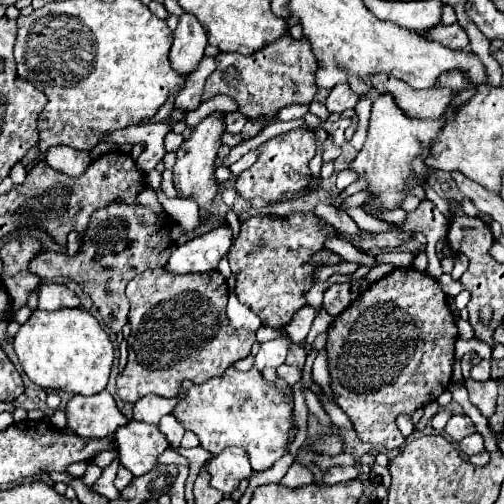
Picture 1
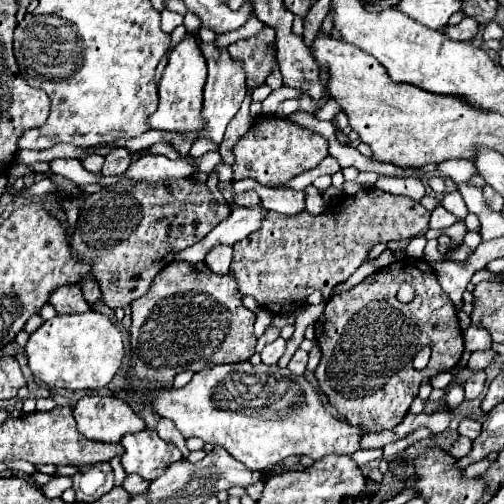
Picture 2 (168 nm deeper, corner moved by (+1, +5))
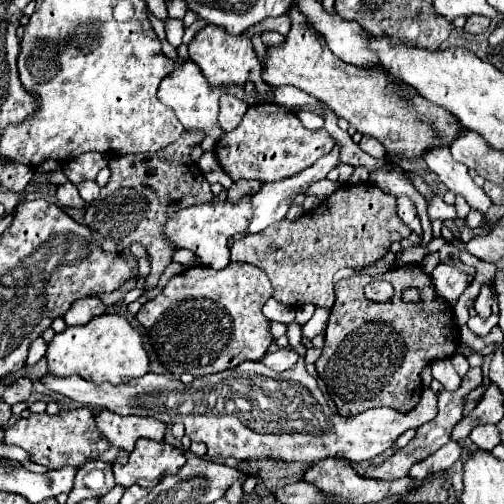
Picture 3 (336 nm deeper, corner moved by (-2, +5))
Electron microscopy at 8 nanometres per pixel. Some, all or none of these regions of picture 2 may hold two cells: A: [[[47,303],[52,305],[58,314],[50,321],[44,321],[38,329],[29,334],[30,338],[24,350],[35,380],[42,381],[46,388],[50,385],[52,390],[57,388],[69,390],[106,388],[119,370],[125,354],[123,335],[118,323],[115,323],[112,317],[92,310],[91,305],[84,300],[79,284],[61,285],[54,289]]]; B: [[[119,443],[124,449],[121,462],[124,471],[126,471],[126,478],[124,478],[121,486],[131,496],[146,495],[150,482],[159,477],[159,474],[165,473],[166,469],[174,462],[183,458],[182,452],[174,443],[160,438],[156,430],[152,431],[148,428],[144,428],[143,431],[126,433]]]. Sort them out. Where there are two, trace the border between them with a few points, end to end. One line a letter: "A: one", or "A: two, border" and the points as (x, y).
A: two, border (91, 309), (78, 313), (64, 312), (58, 314)
B: two, border (126, 474), (137, 473), (149, 482)

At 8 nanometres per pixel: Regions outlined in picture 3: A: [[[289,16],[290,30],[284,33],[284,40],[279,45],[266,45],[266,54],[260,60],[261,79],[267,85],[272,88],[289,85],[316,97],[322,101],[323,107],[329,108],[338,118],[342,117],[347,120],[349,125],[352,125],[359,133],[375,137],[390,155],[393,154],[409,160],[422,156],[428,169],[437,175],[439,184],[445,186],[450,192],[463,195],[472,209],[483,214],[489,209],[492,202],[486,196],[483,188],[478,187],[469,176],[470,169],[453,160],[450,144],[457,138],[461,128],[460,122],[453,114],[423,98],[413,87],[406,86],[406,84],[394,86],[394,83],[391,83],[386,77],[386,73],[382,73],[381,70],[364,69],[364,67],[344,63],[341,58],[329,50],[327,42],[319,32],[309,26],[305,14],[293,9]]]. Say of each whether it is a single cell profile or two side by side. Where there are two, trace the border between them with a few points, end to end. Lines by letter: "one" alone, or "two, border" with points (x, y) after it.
A: two, border (449, 145), (441, 143), (428, 148), (421, 155)

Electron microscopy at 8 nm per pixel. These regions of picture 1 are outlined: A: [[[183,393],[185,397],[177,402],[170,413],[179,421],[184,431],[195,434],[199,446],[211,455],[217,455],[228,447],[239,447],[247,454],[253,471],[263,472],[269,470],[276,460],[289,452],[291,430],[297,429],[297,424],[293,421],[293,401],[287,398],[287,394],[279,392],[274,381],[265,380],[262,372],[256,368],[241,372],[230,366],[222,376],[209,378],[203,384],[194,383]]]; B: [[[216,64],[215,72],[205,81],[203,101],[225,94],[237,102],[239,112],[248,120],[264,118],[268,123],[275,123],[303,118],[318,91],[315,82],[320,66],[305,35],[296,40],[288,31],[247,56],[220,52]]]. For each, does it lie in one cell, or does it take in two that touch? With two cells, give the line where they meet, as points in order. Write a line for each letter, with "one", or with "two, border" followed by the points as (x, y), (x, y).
A: one
B: two, border (308, 103), (300, 102), (285, 105), (276, 113), (276, 120)

